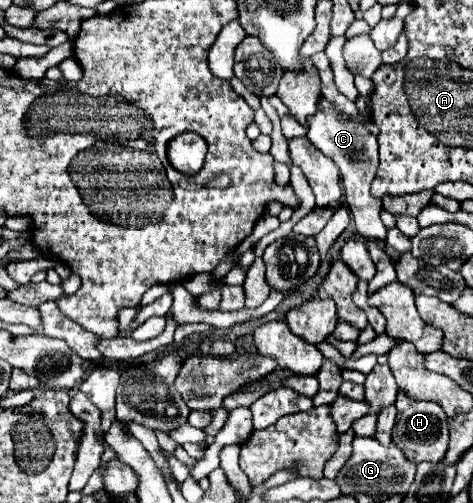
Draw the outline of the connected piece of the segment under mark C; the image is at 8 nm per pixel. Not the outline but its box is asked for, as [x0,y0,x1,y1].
[306,98,386,240]

